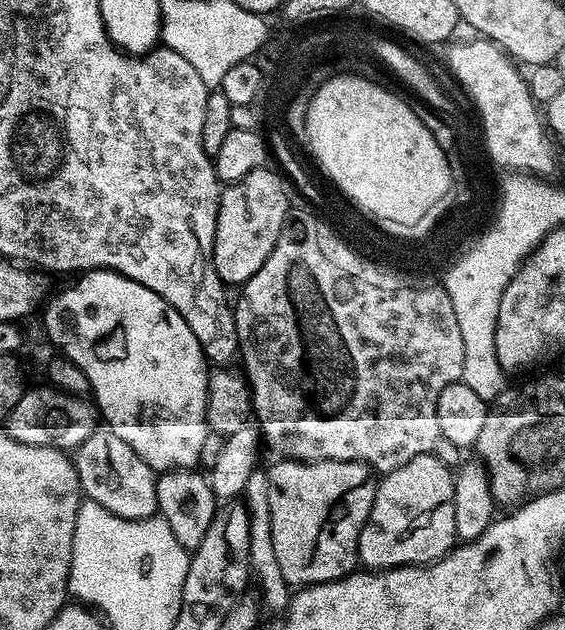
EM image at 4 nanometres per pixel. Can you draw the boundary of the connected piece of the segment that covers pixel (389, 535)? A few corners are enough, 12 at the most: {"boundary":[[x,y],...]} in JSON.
{"boundary":[[435,453],[379,479],[359,565],[423,566],[457,545]]}

